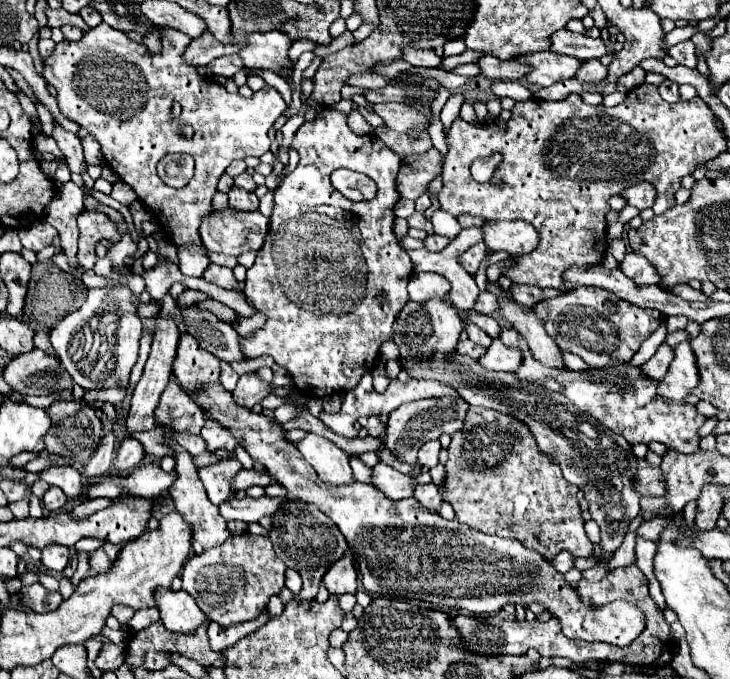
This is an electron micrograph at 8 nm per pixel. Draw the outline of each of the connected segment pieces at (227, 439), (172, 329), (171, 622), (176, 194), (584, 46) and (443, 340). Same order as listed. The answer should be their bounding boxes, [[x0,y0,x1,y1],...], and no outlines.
[[201,419,237,451],[125,315,179,433],[155,587,205,633],[45,23,287,245],[551,29,615,61],[393,299,465,359]]

